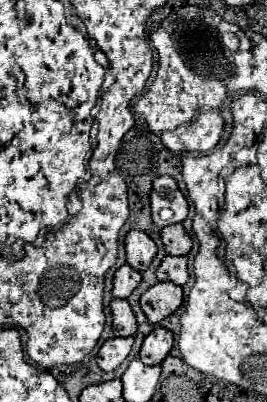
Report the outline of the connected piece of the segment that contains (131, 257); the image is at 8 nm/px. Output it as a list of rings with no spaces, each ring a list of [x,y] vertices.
[[[127,231],[125,235],[125,259],[127,265],[131,265],[135,271],[145,271],[147,265],[151,263],[153,255],[157,253],[155,243],[151,241],[151,237],[143,231]]]

